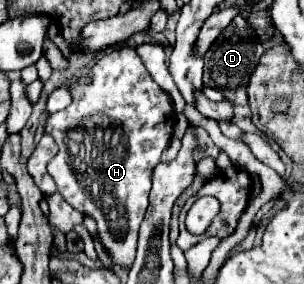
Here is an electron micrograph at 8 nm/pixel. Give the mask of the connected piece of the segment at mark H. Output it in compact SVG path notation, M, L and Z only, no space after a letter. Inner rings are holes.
M124 46L124 48L118 48L118 50L112 50L100 58L96 58L94 66L86 68L84 74L70 86L70 92L72 92L72 104L62 110L62 112L56 112L56 114L50 114L48 116L48 122L46 122L46 132L50 132L58 144L58 154L50 160L48 164L48 174L54 178L56 186L58 186L58 192L64 196L64 200L74 206L76 210L80 212L86 212L90 214L96 224L98 224L98 232L100 232L100 238L106 246L106 250L110 252L110 256L114 258L114 262L118 266L132 266L132 258L136 254L136 240L138 240L138 228L140 228L140 222L144 220L144 214L146 214L146 208L148 208L148 192L150 192L150 186L152 186L152 170L156 168L156 164L160 162L160 154L162 150L168 146L170 138L172 138L172 126L174 126L174 106L172 106L172 100L170 96L152 80L152 76L148 74L148 70L144 68L140 56L136 54L134 48L130 46Z

